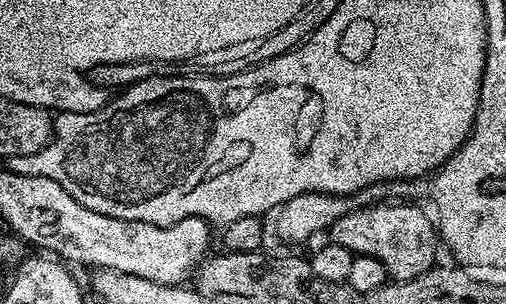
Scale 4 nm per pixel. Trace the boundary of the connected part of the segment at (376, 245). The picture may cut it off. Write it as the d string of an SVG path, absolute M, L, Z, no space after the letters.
M365 203L360 209L353 209L347 215L335 219L335 223L327 231L327 237L332 244L347 247L347 251L356 256L379 259L379 263L383 263L385 268L386 278L394 281L415 279L433 268L438 260L439 234L432 216L422 209L417 205Z

